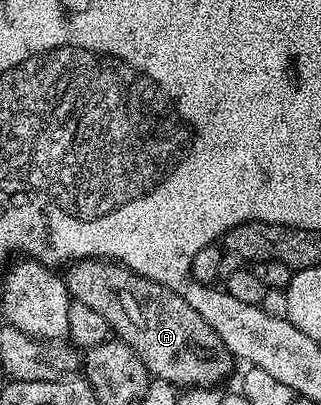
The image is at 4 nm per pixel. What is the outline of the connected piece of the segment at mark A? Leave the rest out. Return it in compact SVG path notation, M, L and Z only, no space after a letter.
M81 259L72 262L66 268L67 293L74 302L81 305L89 305L101 317L105 317L108 328L116 336L122 338L124 343L130 345L133 353L141 357L141 365L151 376L164 379L167 383L174 383L176 388L212 387L218 388L222 379L231 371L233 356L229 349L217 337L214 329L197 313L197 309L189 307L189 301L185 301L183 295L179 295L173 289L161 285L157 281L149 281L143 275L131 271L122 263L109 259Z

